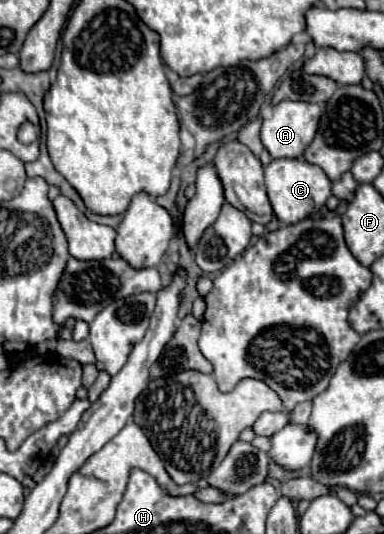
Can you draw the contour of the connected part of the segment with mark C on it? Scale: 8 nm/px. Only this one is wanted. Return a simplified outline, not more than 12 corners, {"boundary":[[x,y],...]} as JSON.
{"boundary":[[303,158],[271,160],[265,186],[283,224],[331,196],[327,174]]}

